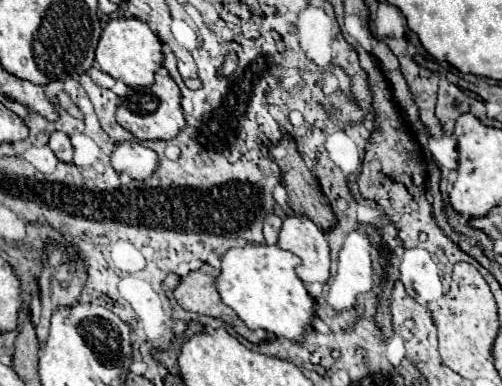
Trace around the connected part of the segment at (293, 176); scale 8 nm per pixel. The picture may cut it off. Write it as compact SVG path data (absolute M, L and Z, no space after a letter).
M284 136L278 146L284 148L284 156L276 160L284 172L284 186L290 196L290 208L298 216L310 218L320 230L332 230L336 224L336 216L324 194L320 194L312 186L312 174L308 172L300 152L296 150L296 144L290 136Z

